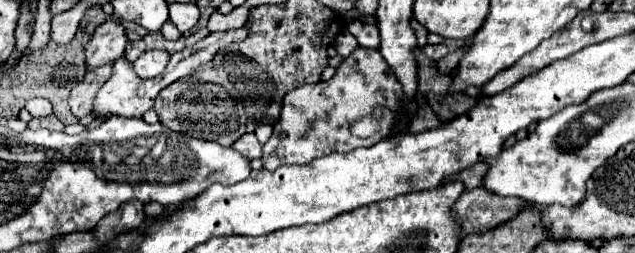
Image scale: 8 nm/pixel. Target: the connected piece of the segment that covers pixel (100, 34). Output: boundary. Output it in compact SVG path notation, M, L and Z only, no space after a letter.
M117 19L103 21L95 29L89 45L85 47L85 57L87 57L89 69L111 63L117 57L121 57L125 51L125 39L127 39L125 27L121 21L117 21Z

